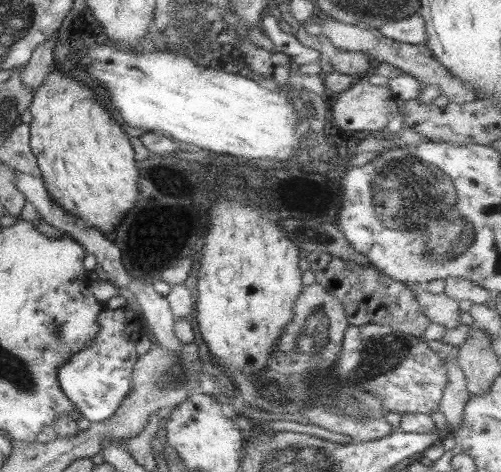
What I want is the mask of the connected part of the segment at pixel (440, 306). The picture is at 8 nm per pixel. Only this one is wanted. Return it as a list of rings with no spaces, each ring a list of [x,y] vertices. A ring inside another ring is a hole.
[[[416,286],[412,287],[418,301],[425,309],[426,316],[431,322],[442,324],[445,328],[457,328],[461,325],[459,321],[459,301],[447,296],[447,294],[433,294],[423,291]]]

